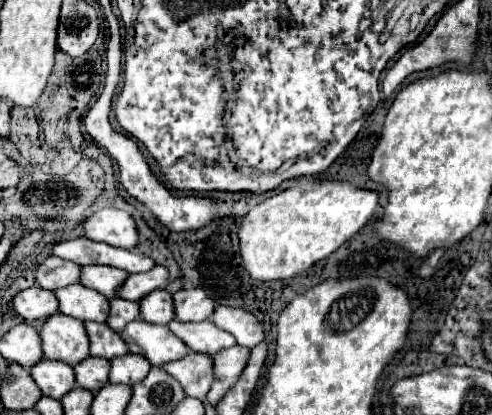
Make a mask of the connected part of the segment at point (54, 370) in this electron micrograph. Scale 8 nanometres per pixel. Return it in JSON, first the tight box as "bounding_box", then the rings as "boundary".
{"bounding_box":[30,359,76,399],"boundary":[[[42,359],[30,369],[36,385],[48,397],[62,399],[68,391],[76,387],[74,369],[68,363],[54,363],[50,359]]]}

